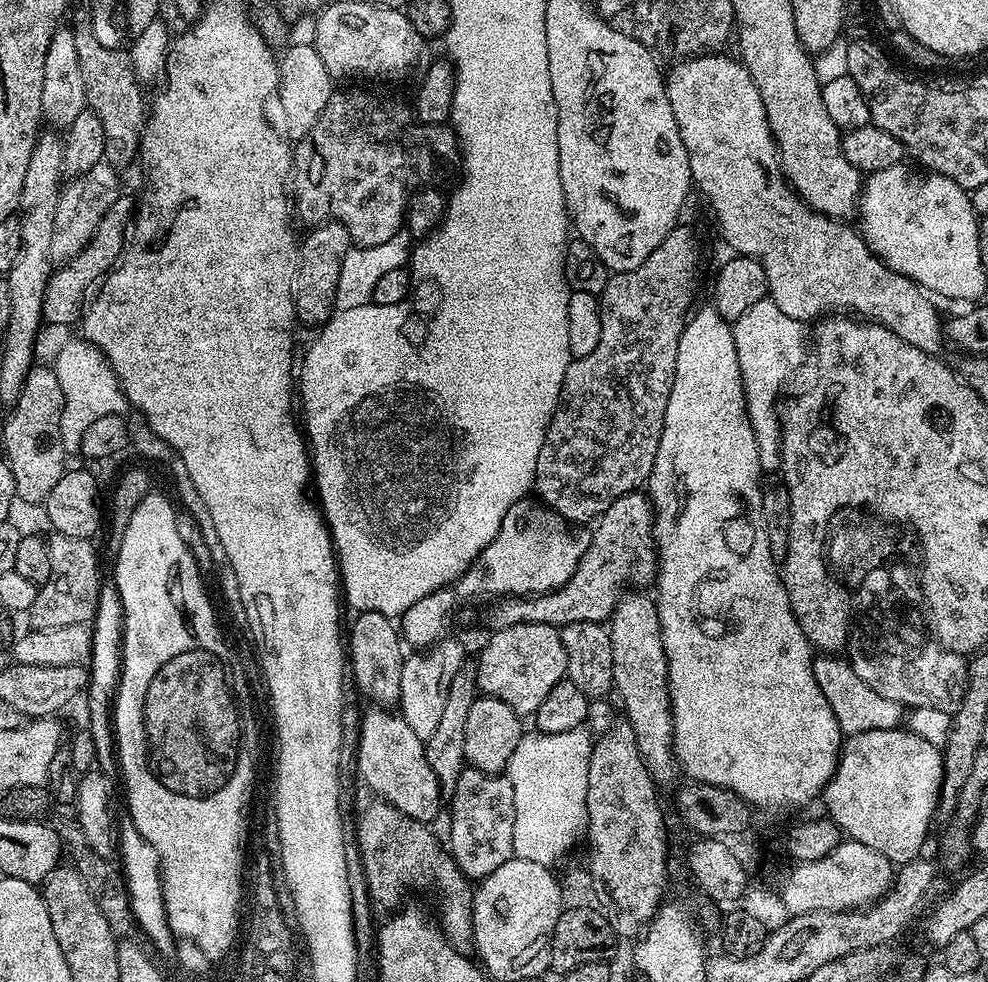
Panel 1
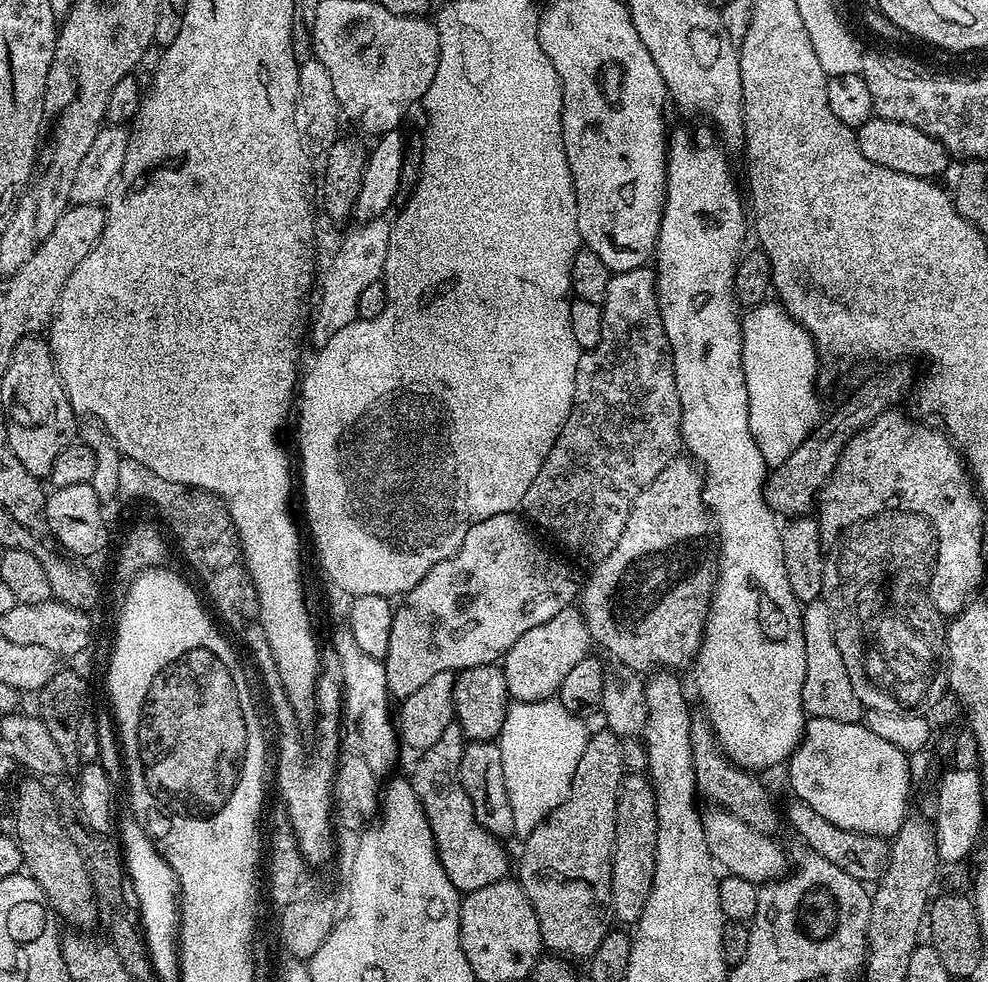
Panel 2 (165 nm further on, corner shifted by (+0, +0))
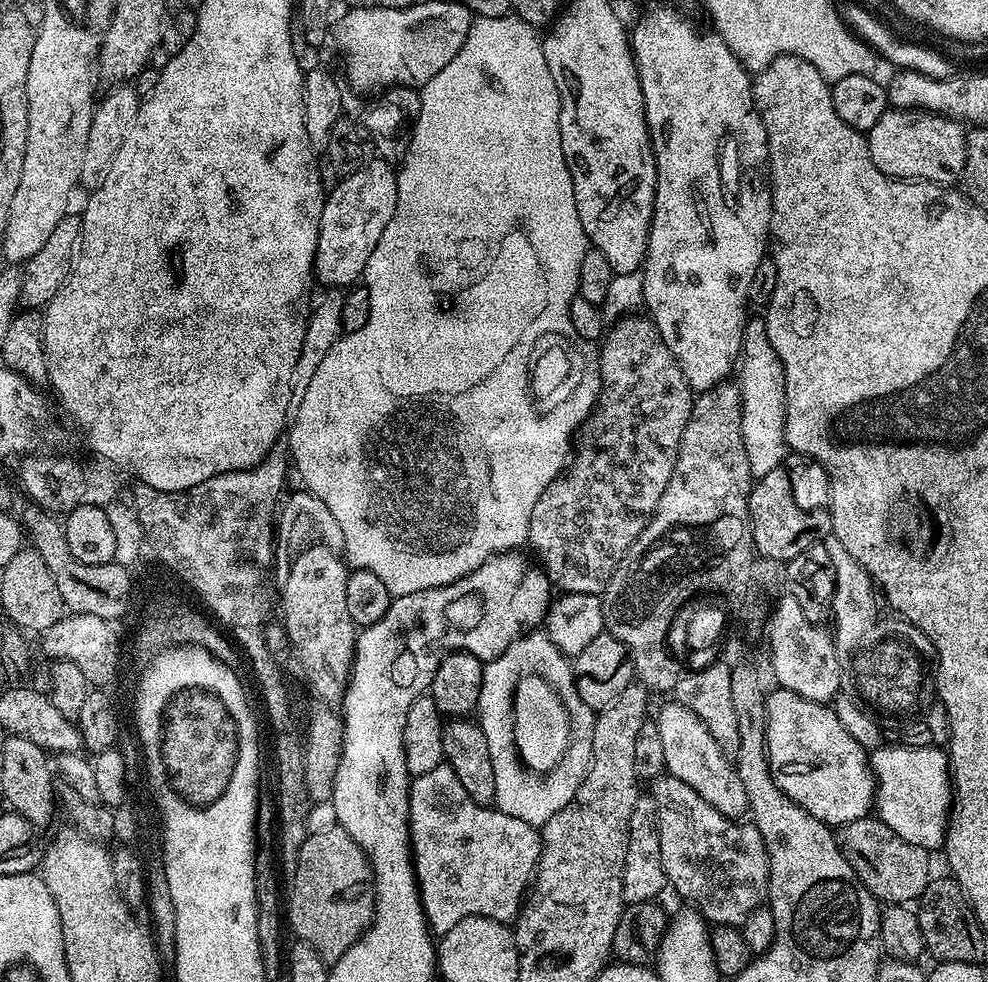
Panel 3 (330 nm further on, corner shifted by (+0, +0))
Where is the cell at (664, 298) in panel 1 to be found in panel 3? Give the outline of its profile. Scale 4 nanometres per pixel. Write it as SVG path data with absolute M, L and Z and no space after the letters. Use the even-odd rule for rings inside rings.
M629 315L628 322L622 323L614 332L609 331L602 340L598 373L598 380L602 387L599 399L604 401L604 408L608 408L604 416L612 416L612 420L600 420L600 424L608 424L608 428L604 428L604 436L608 436L612 444L628 444L628 448L644 448L644 444L656 444L656 448L652 448L652 464L570 464L562 478L545 490L542 498L538 498L530 514L527 543L532 544L533 550L536 551L535 559L547 572L549 581L555 587L556 584L560 587L561 593L577 592L591 596L603 593L614 570L622 562L630 546L634 546L638 534L642 534L642 530L652 519L652 514L670 478L674 475L676 453L680 450L682 434L692 413L694 393L688 387L674 354L669 354L668 448L660 448L660 432L652 432L652 420L640 420L640 416L636 416L636 408L640 408L640 400L648 400L644 392L652 392L652 360L660 360L660 352L664 352L667 346L656 333L656 326L651 319L644 317L643 320L642 317L635 316Z

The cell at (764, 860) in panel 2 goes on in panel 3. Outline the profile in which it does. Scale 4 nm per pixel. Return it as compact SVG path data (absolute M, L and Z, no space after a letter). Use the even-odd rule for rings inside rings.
M679 702L671 703L662 705L660 713L654 716L658 738L662 741L662 758L667 775L686 782L687 786L696 790L710 806L723 815L743 817L748 812L746 786L729 753L720 747L714 734L710 734L706 722L702 722L702 718L694 714L694 710Z

